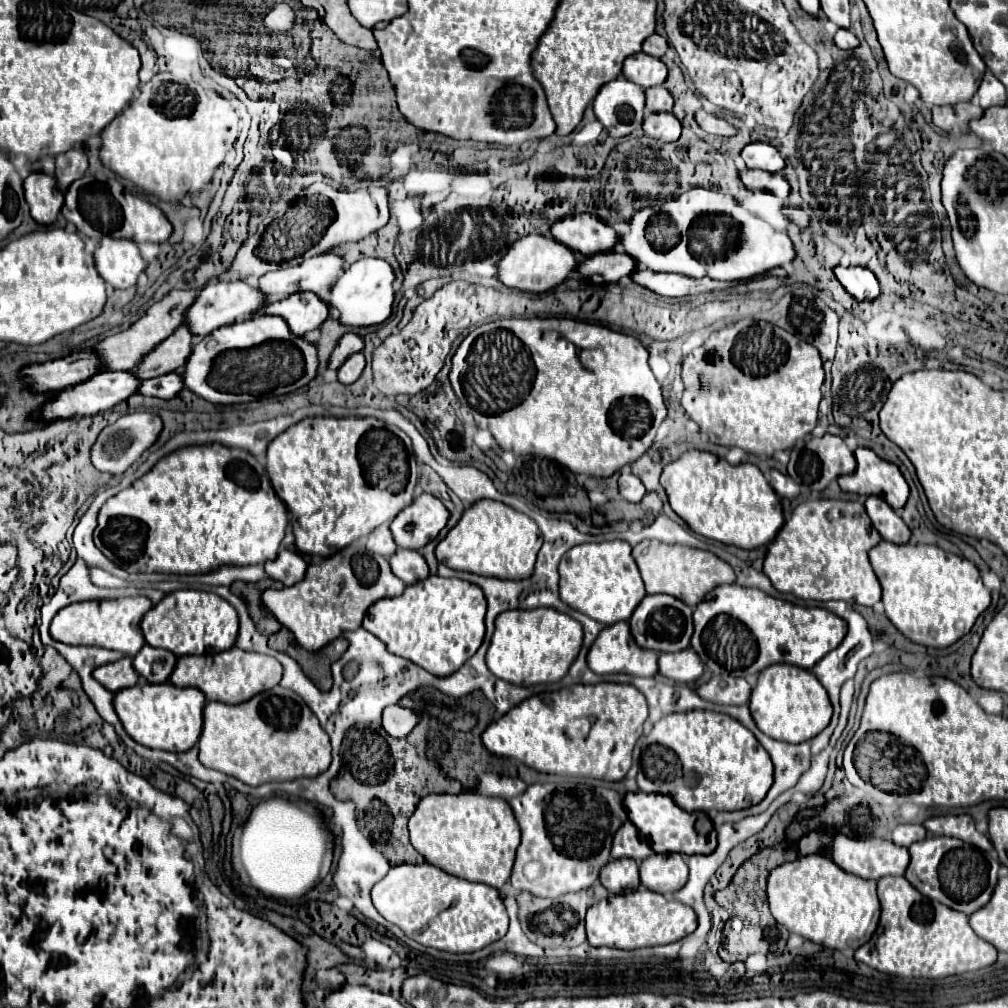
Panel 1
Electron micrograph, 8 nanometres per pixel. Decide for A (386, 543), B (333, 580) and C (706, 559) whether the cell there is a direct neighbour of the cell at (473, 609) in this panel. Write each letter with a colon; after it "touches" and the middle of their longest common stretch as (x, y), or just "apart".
A: apart
B: touches (378, 600)
C: apart

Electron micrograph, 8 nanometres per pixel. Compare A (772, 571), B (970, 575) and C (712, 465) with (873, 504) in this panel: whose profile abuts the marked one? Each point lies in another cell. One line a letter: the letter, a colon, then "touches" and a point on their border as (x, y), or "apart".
A: touches (868, 518)
B: touches (895, 543)
C: apart

